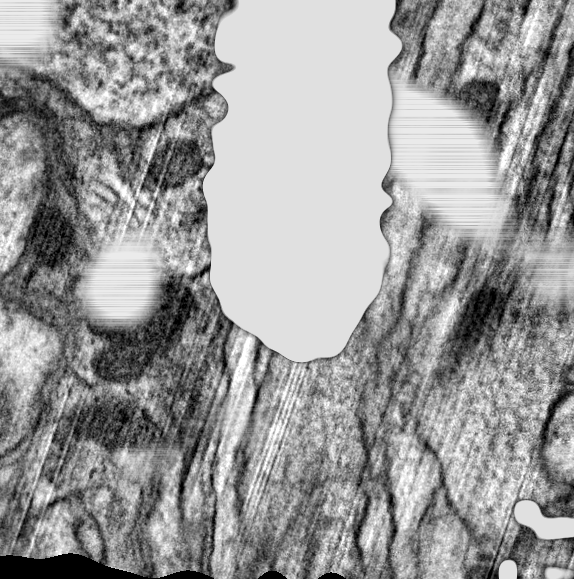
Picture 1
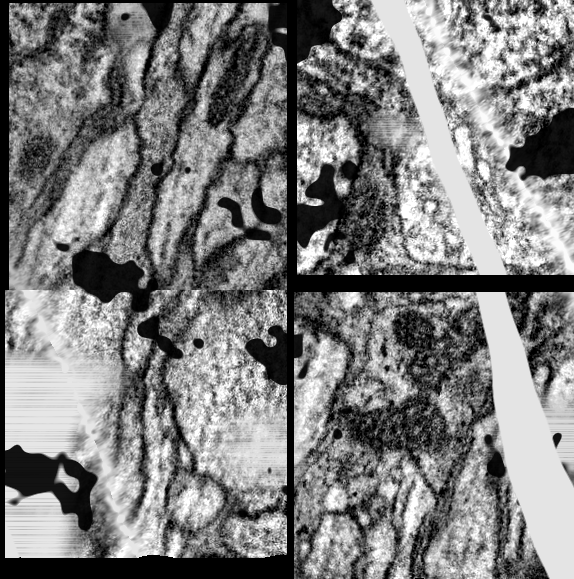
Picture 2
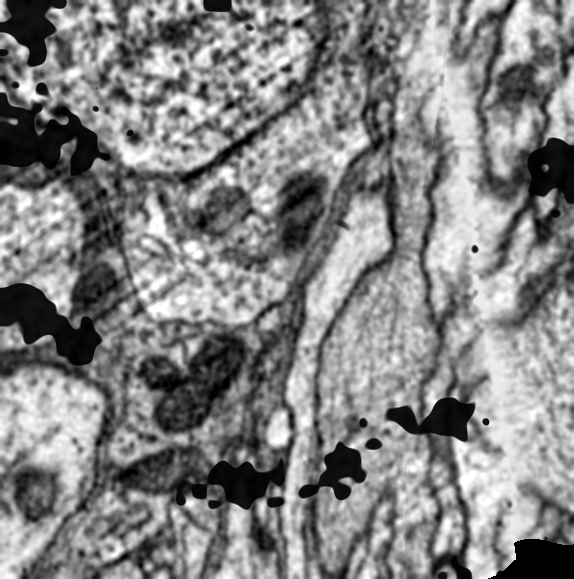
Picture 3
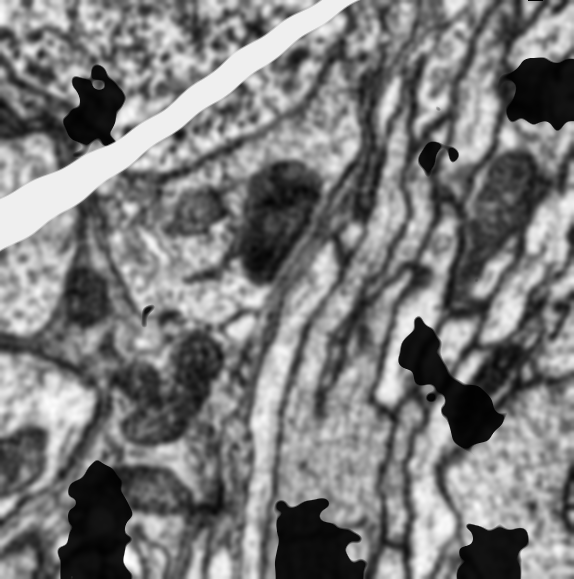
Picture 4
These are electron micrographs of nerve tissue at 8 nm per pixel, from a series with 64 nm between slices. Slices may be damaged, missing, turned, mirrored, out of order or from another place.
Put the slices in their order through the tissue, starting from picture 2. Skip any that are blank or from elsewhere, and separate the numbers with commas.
2, 3, 1, 4

